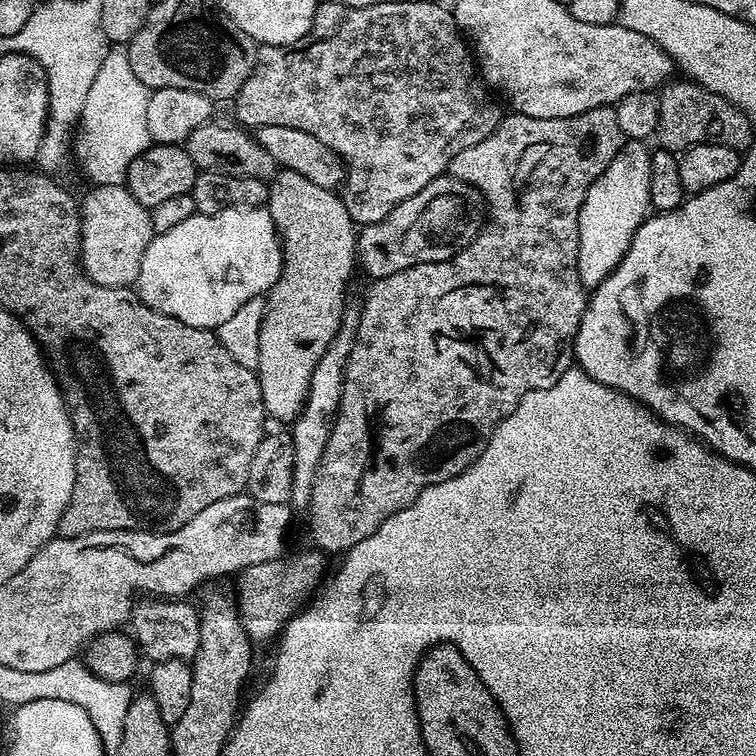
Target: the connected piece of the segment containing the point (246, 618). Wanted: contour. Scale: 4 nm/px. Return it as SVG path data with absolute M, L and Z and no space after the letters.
M316 548L292 558L281 558L246 567L237 573L236 605L249 639L255 643L272 641L304 603L319 589L326 570L327 555Z

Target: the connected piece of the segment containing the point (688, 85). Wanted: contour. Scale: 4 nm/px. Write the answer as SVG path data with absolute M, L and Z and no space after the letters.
M687 78L679 79L665 83L658 92L660 113L655 139L659 147L679 154L699 144L713 144L730 146L730 150L741 154L747 152L748 147L754 143L754 124L748 119L748 115L741 108L733 106L726 98L706 90L701 84Z

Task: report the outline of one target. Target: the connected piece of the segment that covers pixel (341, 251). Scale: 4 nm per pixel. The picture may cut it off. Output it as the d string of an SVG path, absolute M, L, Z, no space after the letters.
M289 168L277 171L272 177L268 184L266 207L280 238L284 268L276 279L276 285L266 296L268 309L258 334L258 366L254 371L260 377L265 413L271 419L273 416L276 420L291 422L300 417L310 390L314 366L318 366L318 358L326 354L344 320L344 291L348 288L352 268L354 272L358 225L352 221L343 199L333 189L318 186L310 182L310 178L296 174Z

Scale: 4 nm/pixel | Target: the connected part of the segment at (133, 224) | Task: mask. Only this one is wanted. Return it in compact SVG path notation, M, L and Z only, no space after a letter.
M97 184L89 187L80 206L80 267L102 286L127 288L135 285L142 256L153 238L152 213L121 185Z

